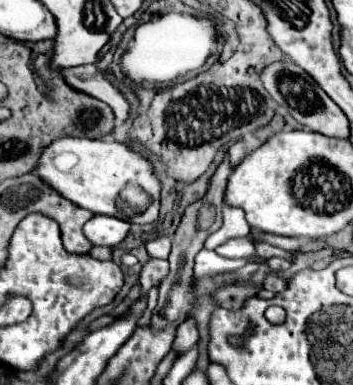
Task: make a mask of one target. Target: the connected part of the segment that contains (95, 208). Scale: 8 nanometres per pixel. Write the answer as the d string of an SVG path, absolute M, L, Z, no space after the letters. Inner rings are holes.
M62 137L50 143L34 169L34 173L56 193L64 199L76 203L82 209L92 213L112 215L128 223L152 223L158 219L160 209L160 181L152 173L150 161L132 151L130 147L112 141L112 139L76 139L76 137ZM126 185L138 185L146 191L148 199L140 199L140 209L134 209L128 201L118 199Z

